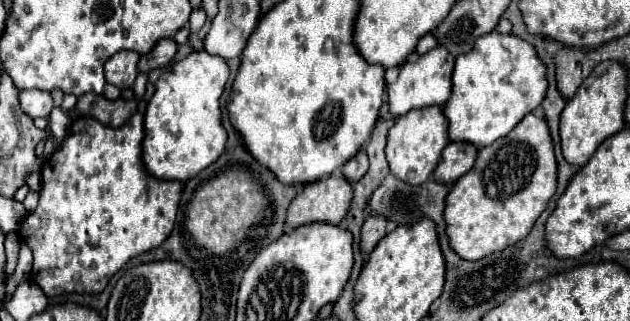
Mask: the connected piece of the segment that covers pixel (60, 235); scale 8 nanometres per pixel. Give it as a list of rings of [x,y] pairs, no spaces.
[[[135,113],[131,119],[127,119],[121,127],[107,127],[107,125],[101,125],[97,119],[93,117],[77,117],[73,119],[73,133],[69,133],[69,137],[65,139],[65,143],[43,163],[41,167],[41,199],[39,199],[39,205],[33,213],[29,213],[25,217],[25,221],[21,223],[19,227],[19,235],[21,235],[21,241],[25,245],[29,245],[29,249],[33,251],[33,271],[31,271],[31,279],[45,291],[47,297],[53,297],[53,295],[61,295],[61,293],[101,293],[109,279],[131,259],[131,257],[137,257],[149,249],[155,249],[159,247],[171,233],[173,229],[173,223],[175,223],[175,215],[177,215],[177,207],[179,207],[179,199],[181,199],[181,189],[183,185],[179,181],[161,181],[153,175],[147,173],[143,161],[141,161],[141,141],[143,141],[143,115],[141,113]]]

